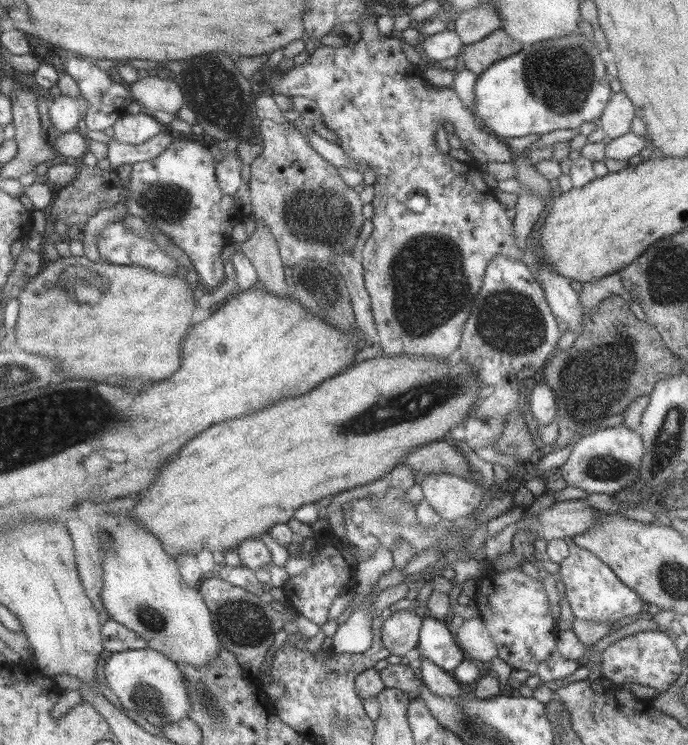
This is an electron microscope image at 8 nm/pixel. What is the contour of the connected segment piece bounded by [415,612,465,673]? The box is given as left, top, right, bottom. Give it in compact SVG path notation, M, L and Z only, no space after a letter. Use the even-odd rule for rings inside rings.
M424 612L415 648L419 654L418 662L427 659L450 673L465 658L463 649L455 642L447 621L435 619Z

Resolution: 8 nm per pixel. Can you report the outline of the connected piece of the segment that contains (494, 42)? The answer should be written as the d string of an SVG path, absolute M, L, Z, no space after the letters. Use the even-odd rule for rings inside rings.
M499 28L487 34L481 40L464 45L458 55L459 66L464 66L473 74L481 74L485 68L489 68L499 58L507 58L515 52L519 52L522 46L515 42L505 30Z

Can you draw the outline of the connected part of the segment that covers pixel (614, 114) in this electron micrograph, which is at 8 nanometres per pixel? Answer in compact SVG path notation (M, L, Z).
M622 91L611 92L611 98L607 100L605 108L599 114L599 126L604 135L615 139L621 134L630 131L631 120L633 120L634 106Z

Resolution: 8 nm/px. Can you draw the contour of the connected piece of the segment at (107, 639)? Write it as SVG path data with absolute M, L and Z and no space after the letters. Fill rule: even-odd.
M111 618L102 621L100 635L103 649L111 653L142 649L147 646L141 637L138 637L132 630L125 628L125 626Z

